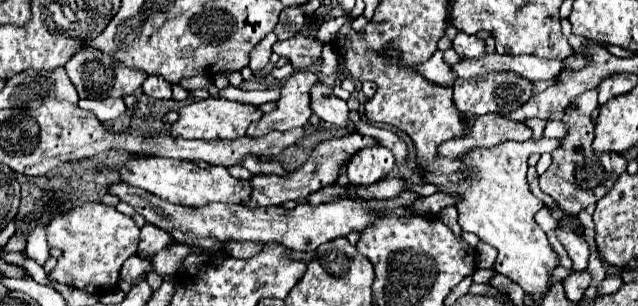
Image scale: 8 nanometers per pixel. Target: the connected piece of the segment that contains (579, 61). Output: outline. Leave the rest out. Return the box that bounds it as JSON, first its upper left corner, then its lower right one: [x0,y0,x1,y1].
[564,54,588,70]

